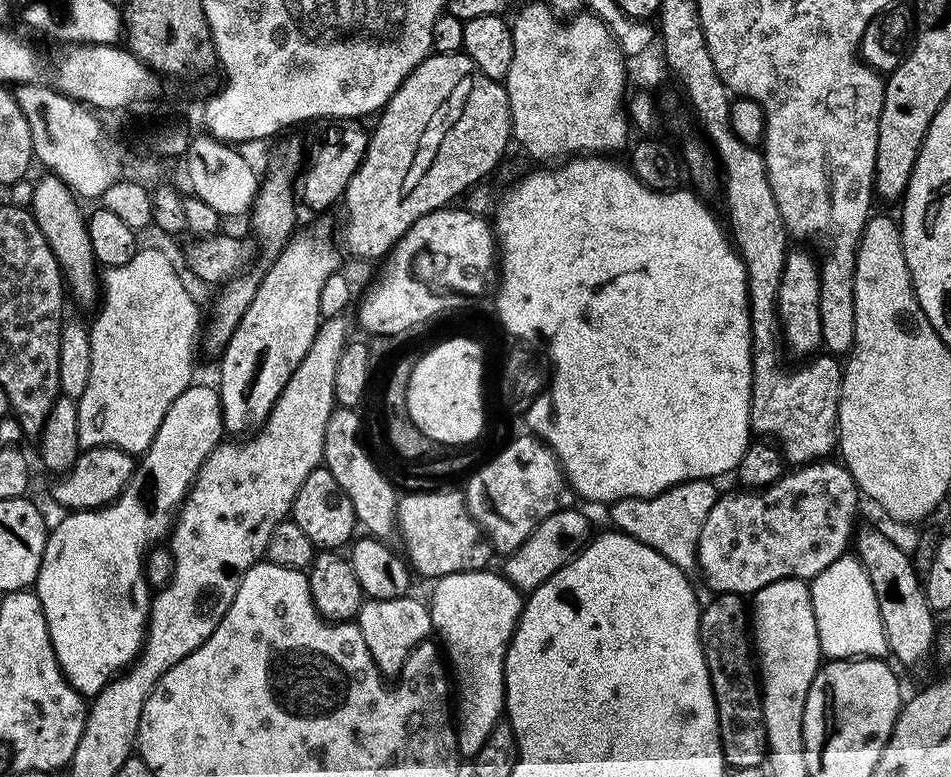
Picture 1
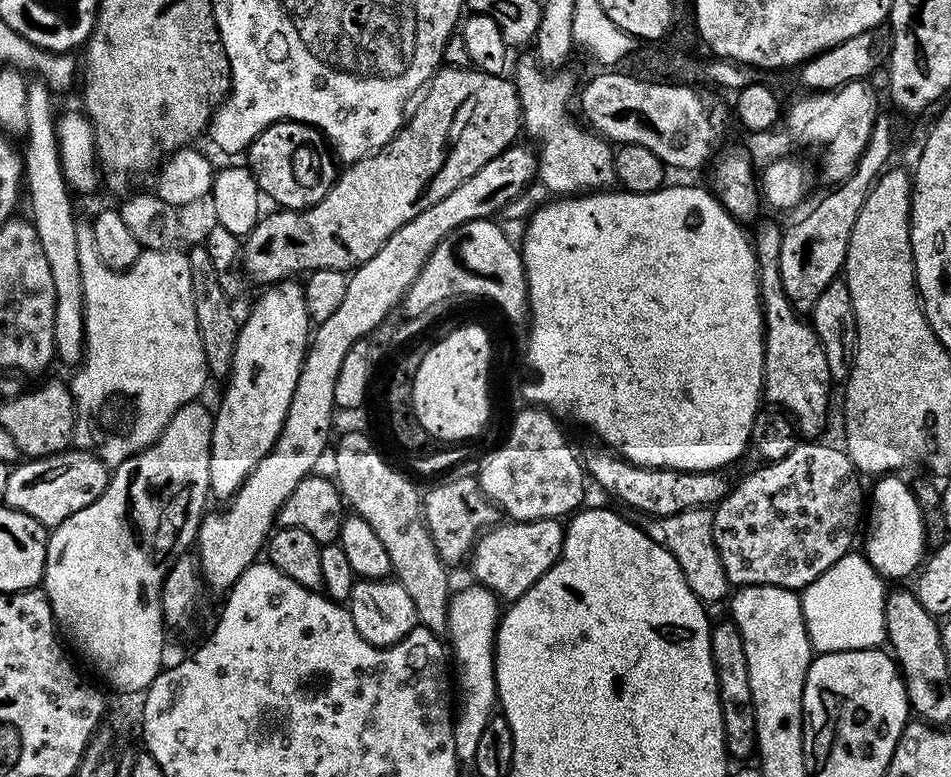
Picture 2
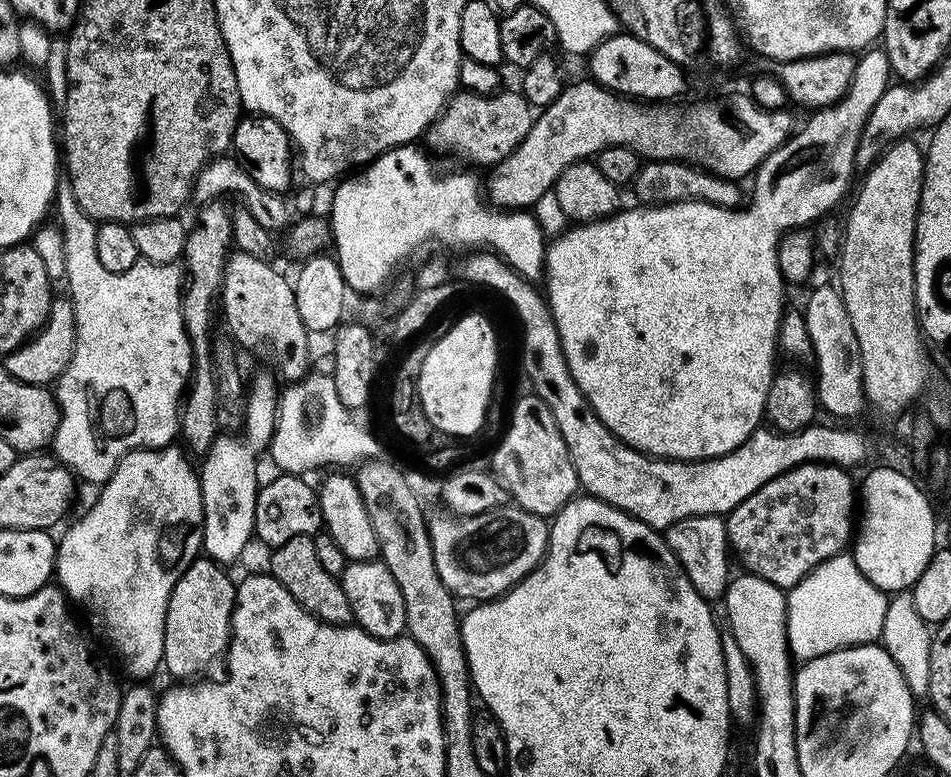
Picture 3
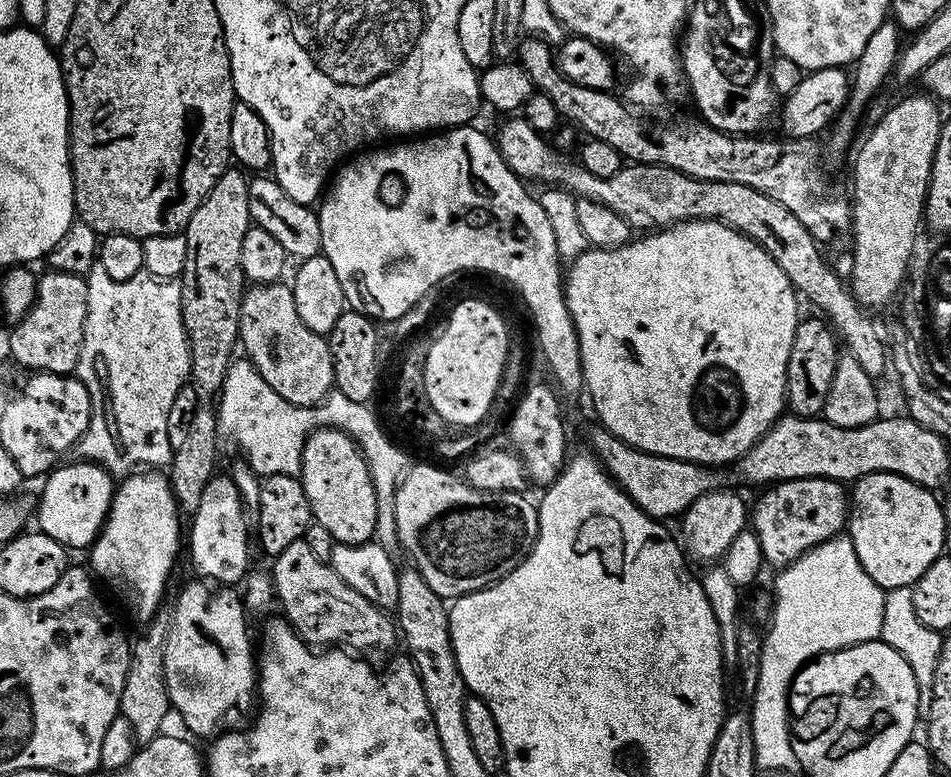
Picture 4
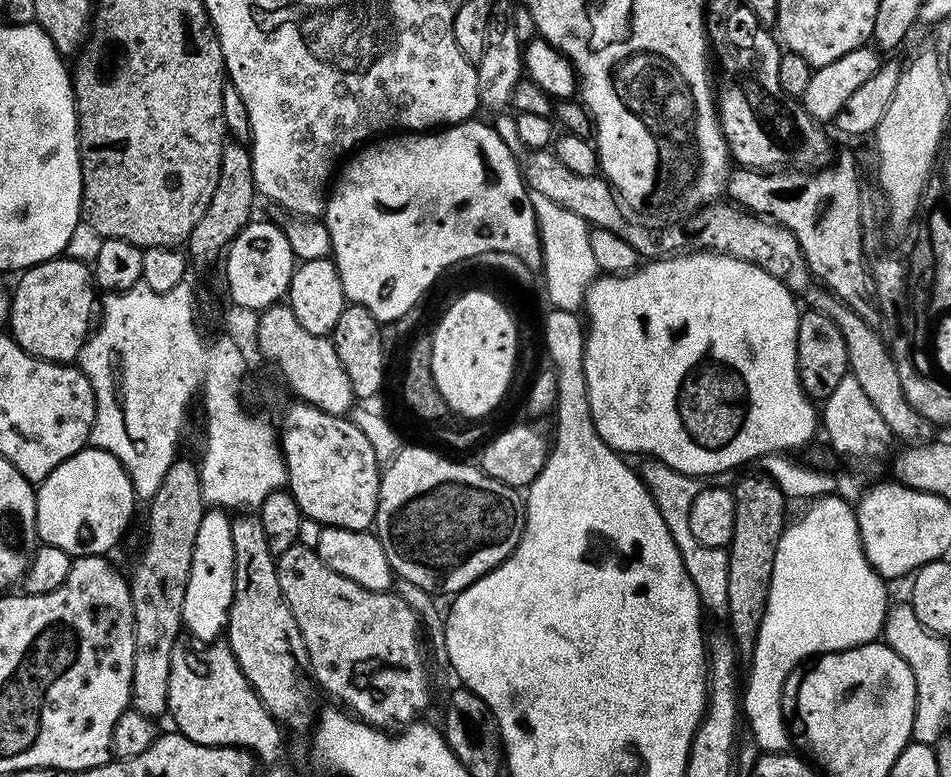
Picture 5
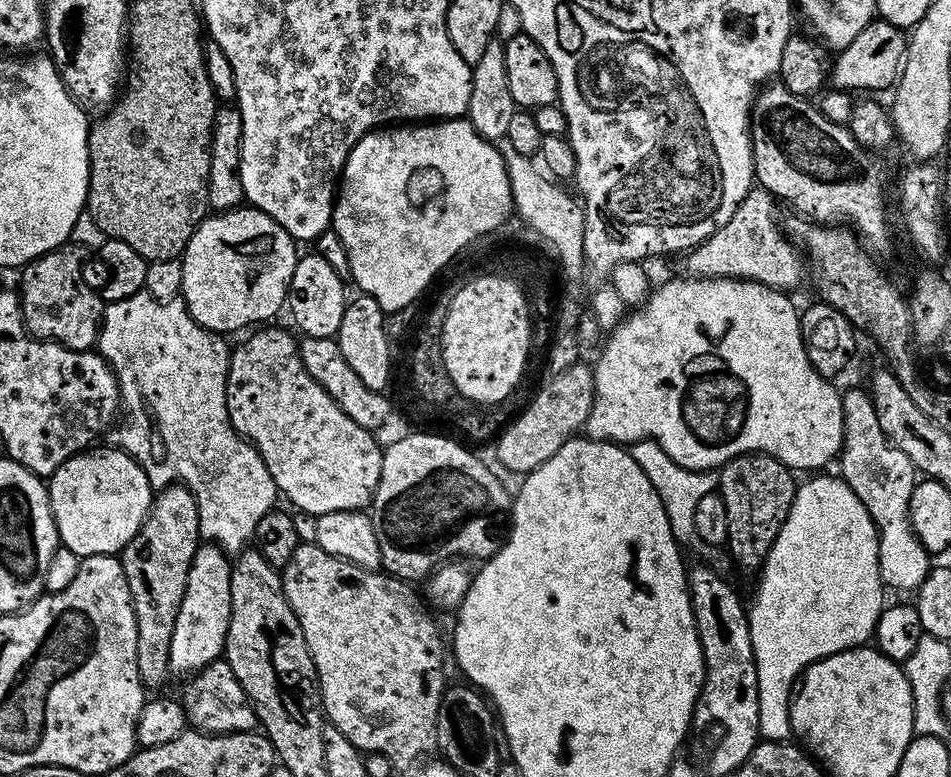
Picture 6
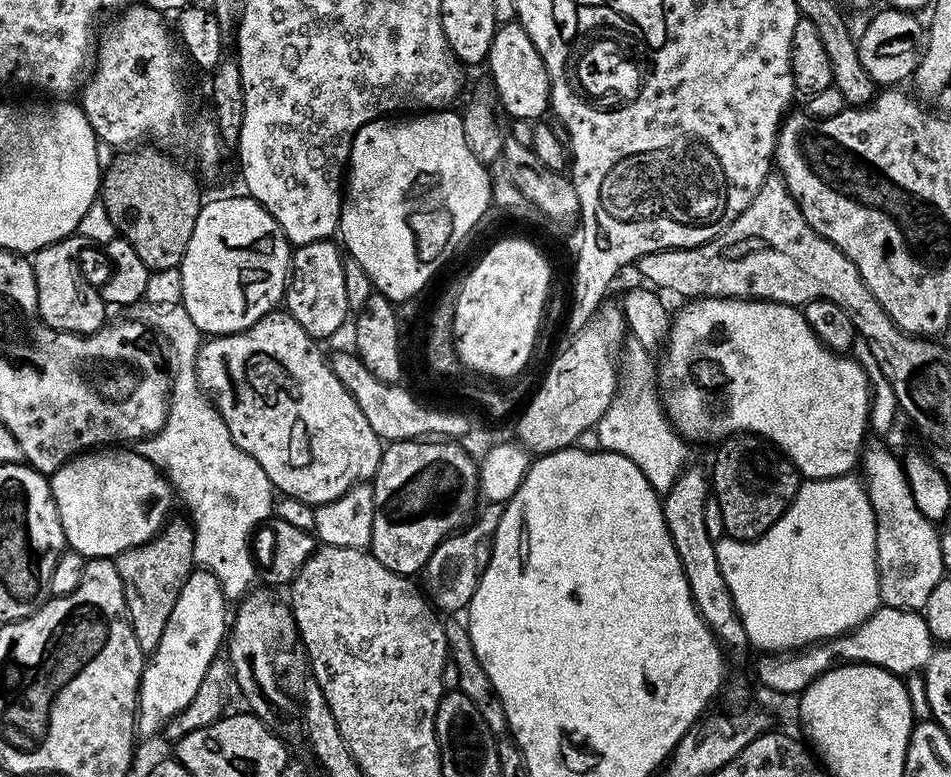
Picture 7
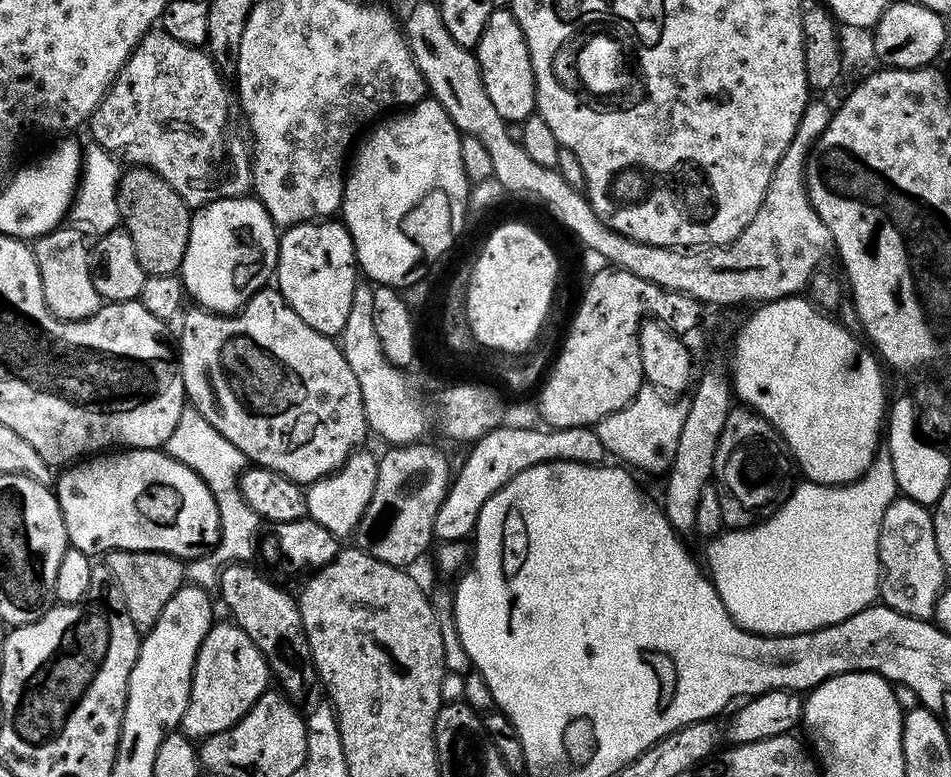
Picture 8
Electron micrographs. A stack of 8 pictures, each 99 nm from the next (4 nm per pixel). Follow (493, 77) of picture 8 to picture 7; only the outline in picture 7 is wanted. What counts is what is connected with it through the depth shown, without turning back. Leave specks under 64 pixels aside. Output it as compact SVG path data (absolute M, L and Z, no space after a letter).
M519 22L501 24L494 34L494 42L490 42L490 54L486 61L486 69L492 75L491 87L499 107L509 112L512 120L539 121L545 111L549 111L552 102L550 90L550 74L546 70L546 62L542 62L542 54L530 42L530 34Z

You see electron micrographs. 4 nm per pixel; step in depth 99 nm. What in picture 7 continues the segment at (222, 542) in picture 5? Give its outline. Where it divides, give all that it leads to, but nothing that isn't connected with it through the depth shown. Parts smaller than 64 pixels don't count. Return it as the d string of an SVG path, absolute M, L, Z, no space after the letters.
M194 570L174 602L170 622L162 642L147 657L140 679L140 711L136 713L136 731L141 737L163 733L165 724L180 713L198 694L206 670L221 655L230 631L230 604L214 573Z

